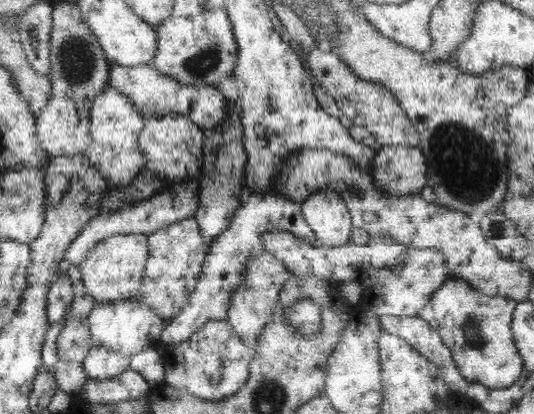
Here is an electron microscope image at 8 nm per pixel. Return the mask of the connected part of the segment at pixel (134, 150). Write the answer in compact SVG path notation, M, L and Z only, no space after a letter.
M112 86L106 87L105 91L94 99L89 128L91 143L83 155L98 167L109 186L130 186L138 170L148 168L138 146L139 134L146 121L136 110L134 103Z

